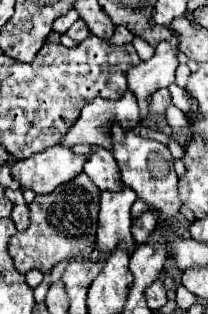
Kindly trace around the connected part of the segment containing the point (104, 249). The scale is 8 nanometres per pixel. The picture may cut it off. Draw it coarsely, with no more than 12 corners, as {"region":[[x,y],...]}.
{"region":[[130,187],[102,193],[96,247],[106,261],[120,243],[132,253]]}

